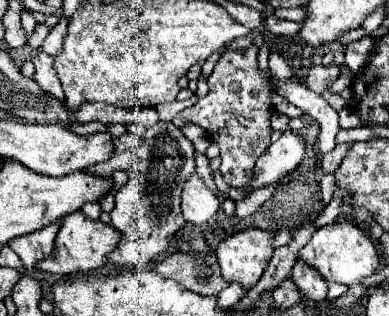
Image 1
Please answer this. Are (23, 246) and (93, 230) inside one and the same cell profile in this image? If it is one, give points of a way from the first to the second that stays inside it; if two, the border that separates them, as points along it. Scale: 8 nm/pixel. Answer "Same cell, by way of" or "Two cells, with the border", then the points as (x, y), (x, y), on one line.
Two cells, with the border (37, 269), (37, 265), (41, 261), (48, 259), (52, 255), (56, 236), (59, 232), (59, 229), (61, 228), (61, 224), (59, 221)

